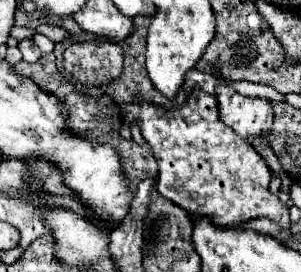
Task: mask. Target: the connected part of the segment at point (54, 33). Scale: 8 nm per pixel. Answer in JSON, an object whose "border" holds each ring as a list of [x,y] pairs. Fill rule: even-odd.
{"border":[[[42,24],[42,26],[38,26],[36,30],[38,30],[40,34],[44,34],[44,36],[48,36],[48,38],[50,38],[50,40],[54,40],[54,42],[62,42],[64,38],[68,38],[68,36],[70,36],[66,30],[56,28],[56,26],[50,26],[50,24]]]}

